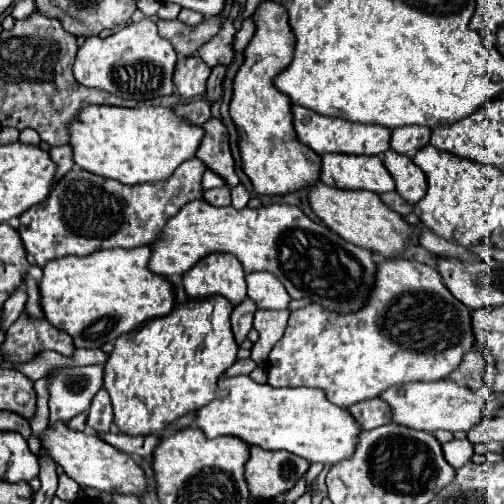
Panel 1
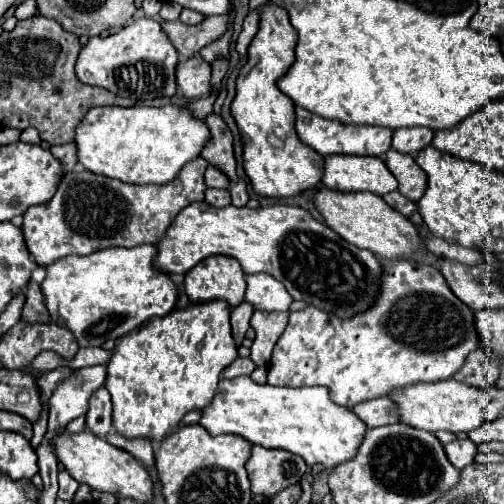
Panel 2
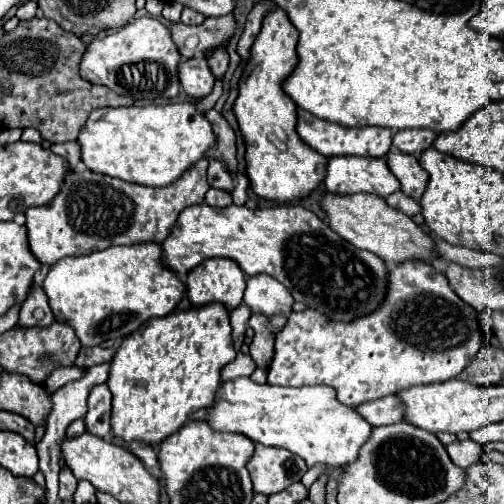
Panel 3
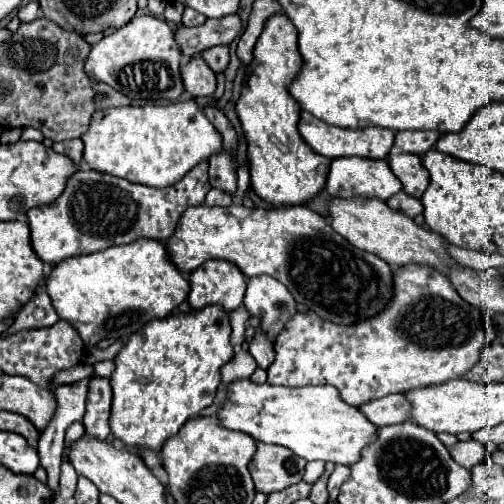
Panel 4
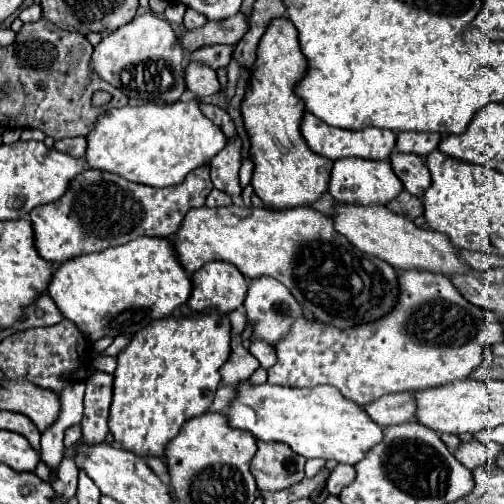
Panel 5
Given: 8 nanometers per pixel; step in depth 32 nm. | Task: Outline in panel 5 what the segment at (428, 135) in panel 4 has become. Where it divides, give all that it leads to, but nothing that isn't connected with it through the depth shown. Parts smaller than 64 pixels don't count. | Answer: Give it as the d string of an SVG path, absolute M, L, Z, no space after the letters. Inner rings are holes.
M400 132L396 136L396 148L400 152L410 152L418 156L428 156L438 148L442 136L438 132Z

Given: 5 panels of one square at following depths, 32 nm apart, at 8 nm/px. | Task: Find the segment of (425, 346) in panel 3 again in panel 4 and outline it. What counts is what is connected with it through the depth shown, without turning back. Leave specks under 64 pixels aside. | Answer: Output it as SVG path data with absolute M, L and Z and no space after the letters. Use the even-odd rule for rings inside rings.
M408 264L392 268L394 292L388 306L370 320L342 326L322 320L314 312L298 312L290 318L286 328L274 342L276 358L268 368L268 384L278 386L308 386L308 384L330 384L338 388L340 398L350 406L362 406L370 400L406 392L412 388L424 388L432 384L444 384L454 378L462 378L472 364L480 358L484 344L496 336L496 332L484 324L484 312L464 302L452 288L448 276L422 264Z

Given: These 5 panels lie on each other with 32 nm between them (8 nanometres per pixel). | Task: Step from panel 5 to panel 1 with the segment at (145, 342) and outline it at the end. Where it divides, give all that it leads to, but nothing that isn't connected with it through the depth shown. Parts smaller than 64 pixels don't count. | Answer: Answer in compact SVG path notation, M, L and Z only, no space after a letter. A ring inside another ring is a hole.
M208 296L204 300L186 300L184 304L176 304L170 314L154 318L154 320L146 322L142 328L136 328L136 330L128 332L128 334L122 334L114 342L114 350L108 356L106 364L104 364L104 390L110 394L112 408L114 408L114 424L118 426L120 432L124 432L128 436L146 436L146 434L162 432L176 418L180 418L180 416L184 416L188 412L194 412L196 408L200 408L200 404L208 404L208 400L212 400L212 392L216 392L216 380L236 362L238 344L236 344L234 334L230 330L230 314L232 314L232 310L234 310L234 304L230 304L228 300L224 300L224 296Z

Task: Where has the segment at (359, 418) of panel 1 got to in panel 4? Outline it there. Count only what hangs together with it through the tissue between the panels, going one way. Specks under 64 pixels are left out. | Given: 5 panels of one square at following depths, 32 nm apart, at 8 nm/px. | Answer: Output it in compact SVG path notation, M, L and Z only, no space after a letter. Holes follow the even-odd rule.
M402 394L384 396L360 406L360 412L374 424L374 426L388 426L400 424L408 420L408 400Z

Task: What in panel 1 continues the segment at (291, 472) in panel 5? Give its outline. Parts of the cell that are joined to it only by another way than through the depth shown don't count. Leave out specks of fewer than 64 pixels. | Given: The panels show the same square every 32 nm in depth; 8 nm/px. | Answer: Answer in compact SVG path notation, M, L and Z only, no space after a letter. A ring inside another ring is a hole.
M250 448L250 460L244 468L248 490L254 498L274 498L288 492L308 472L308 460L288 452L264 452Z

